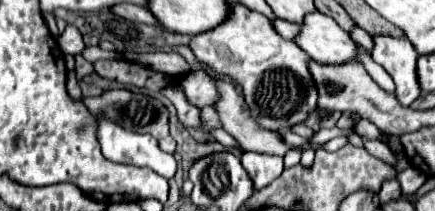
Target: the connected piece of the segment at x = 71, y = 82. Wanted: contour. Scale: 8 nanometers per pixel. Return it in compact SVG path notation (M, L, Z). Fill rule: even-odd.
M72 70L72 71L68 72L68 74L67 74L66 88L67 88L69 95L75 101L82 99L82 92L81 92L80 86L78 84L75 70Z

